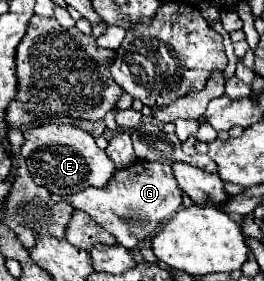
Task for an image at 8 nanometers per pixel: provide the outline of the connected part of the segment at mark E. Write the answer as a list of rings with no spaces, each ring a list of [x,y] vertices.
[[[43,124],[33,126],[25,132],[25,142],[21,148],[21,156],[27,162],[27,168],[35,180],[35,184],[45,186],[51,194],[73,194],[83,190],[83,186],[105,186],[115,172],[113,162],[107,158],[105,150],[95,146],[91,134],[77,126],[69,124]]]

